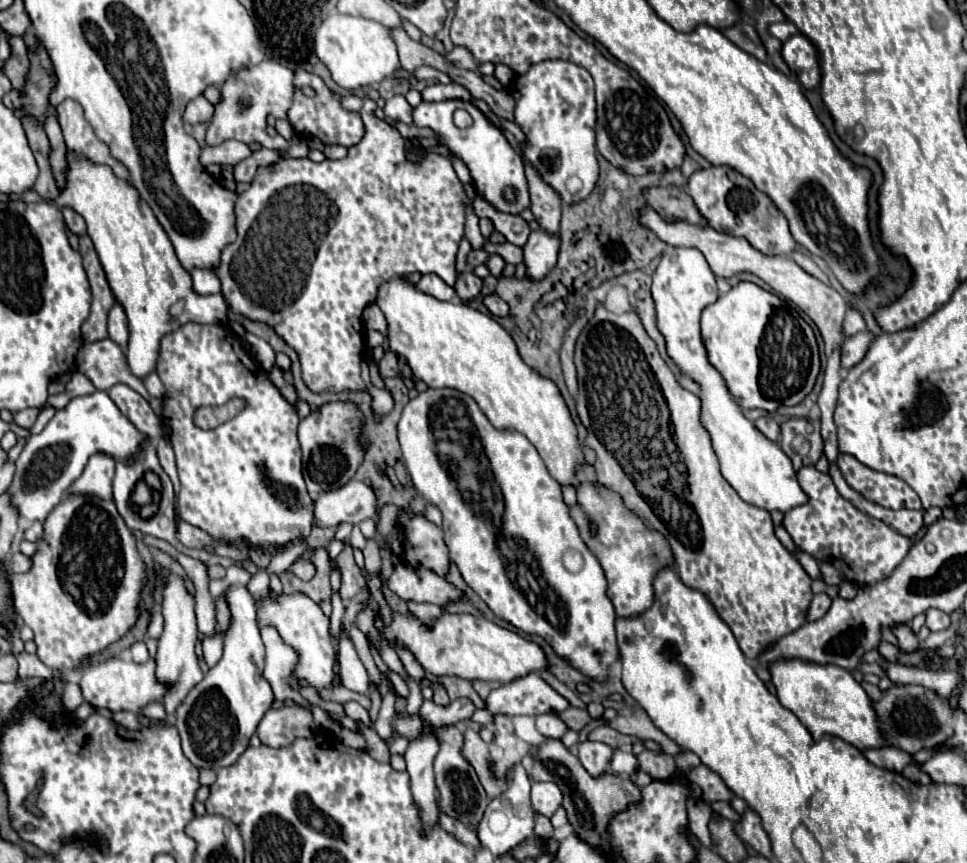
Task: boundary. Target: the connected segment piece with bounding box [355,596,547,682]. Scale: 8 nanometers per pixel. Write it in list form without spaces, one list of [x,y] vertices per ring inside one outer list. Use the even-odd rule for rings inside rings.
[[[373,596],[367,598],[361,612],[355,618],[357,628],[367,636],[373,648],[381,648],[381,642],[387,640],[389,646],[401,644],[409,650],[421,668],[437,678],[441,676],[457,676],[469,682],[473,680],[497,680],[497,682],[511,682],[521,678],[529,672],[545,670],[545,656],[541,648],[533,642],[527,642],[519,634],[505,630],[483,616],[473,614],[449,614],[443,612],[435,622],[427,624],[415,614],[401,614],[393,612],[391,624],[385,624],[381,630],[375,628],[375,620],[381,618],[379,604]]]

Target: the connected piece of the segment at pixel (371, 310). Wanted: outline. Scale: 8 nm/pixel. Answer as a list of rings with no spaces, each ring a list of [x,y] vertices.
[[[371,304],[365,308],[363,312],[363,322],[365,322],[365,328],[369,330],[377,330],[381,334],[387,332],[387,324],[385,324],[385,316],[381,312],[381,308],[377,308],[377,304]]]

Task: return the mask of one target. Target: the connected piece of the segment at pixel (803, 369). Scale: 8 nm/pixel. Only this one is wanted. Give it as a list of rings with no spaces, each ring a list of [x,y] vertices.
[[[739,282],[701,314],[701,336],[709,362],[721,372],[741,408],[775,412],[781,404],[795,406],[811,390],[819,374],[819,348],[809,324],[779,296]]]

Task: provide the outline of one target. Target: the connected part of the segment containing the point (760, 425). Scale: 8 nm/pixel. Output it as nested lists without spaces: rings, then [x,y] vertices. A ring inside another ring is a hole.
[[[757,418],[753,424],[755,424],[757,430],[763,432],[769,440],[777,442],[777,438],[779,438],[779,434],[781,434],[781,426],[779,426],[777,420],[773,420],[773,418]]]

